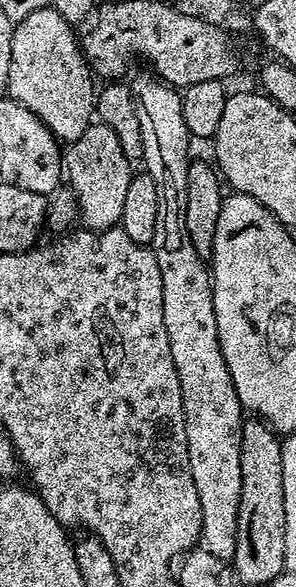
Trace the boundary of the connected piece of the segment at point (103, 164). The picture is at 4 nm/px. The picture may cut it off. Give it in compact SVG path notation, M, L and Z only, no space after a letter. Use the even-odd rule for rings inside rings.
M92 121L85 129L85 133L81 133L81 137L70 140L68 149L65 151L65 175L71 178L69 184L70 190L73 192L77 200L77 215L81 220L82 226L96 233L114 228L121 217L121 208L125 205L125 192L129 189L129 181L133 174L132 160L127 158L127 154L121 149L121 141L117 141L117 133L113 133L113 129L109 129L109 125Z

